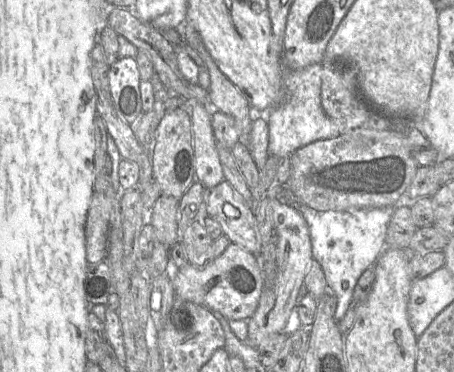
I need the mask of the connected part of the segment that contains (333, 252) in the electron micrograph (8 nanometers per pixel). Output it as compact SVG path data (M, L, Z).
M280 185L280 193L283 194L285 203L294 206L305 219L310 233L312 257L322 267L328 286L337 296L337 307L334 313L334 319L338 322L345 315L353 296L355 285L361 274L371 265L375 265L378 257L386 246L386 234L389 221L391 219L394 207L356 209L345 211L316 211L296 199L287 198L288 188Z

